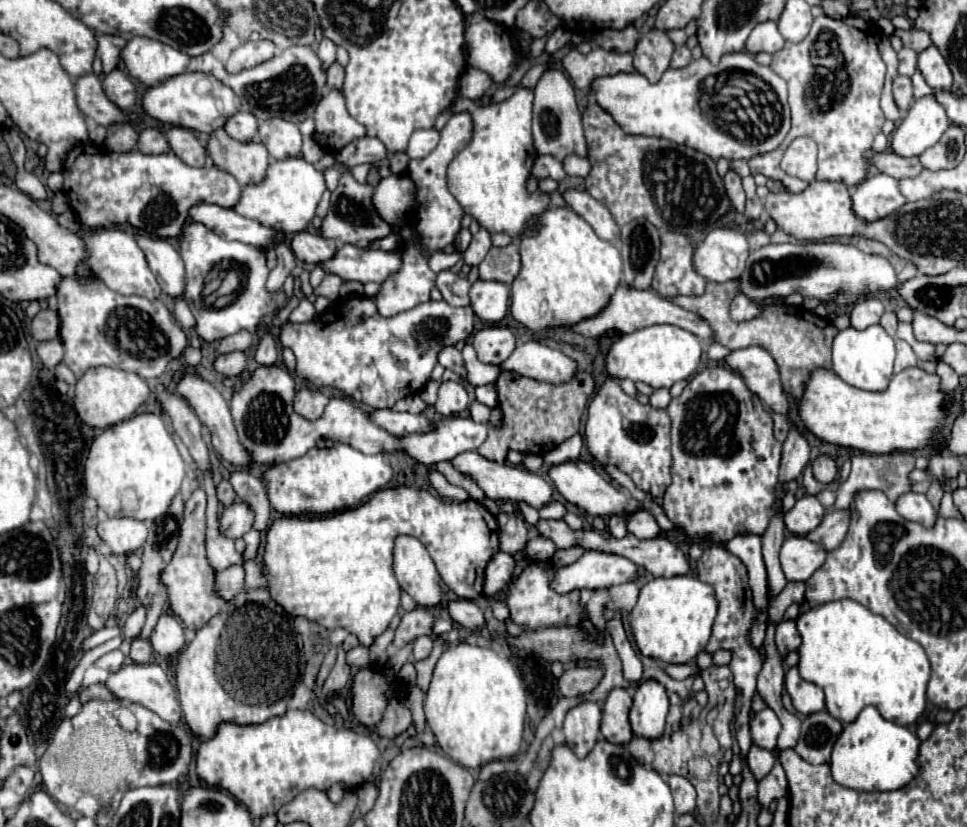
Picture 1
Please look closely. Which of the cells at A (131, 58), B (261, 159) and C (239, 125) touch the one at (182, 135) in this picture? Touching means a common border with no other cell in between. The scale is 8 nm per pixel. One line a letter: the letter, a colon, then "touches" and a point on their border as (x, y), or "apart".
A: apart
B: touches (205, 150)
C: apart

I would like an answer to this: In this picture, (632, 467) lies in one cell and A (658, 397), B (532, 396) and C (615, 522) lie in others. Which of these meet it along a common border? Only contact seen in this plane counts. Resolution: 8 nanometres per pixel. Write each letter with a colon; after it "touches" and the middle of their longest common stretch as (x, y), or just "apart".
A: touches (657, 407)
B: touches (585, 410)
C: apart

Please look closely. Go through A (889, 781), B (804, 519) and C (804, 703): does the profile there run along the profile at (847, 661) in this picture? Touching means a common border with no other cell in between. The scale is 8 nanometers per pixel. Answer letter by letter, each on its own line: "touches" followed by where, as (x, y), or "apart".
A: touches (880, 715)
B: apart
C: touches (813, 683)

